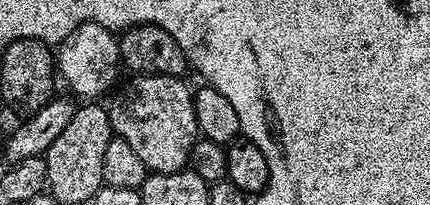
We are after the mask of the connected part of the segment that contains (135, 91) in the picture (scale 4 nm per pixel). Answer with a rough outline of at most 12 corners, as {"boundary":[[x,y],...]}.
{"boundary":[[146,73],[107,106],[113,134],[154,173],[198,139],[187,80]]}

